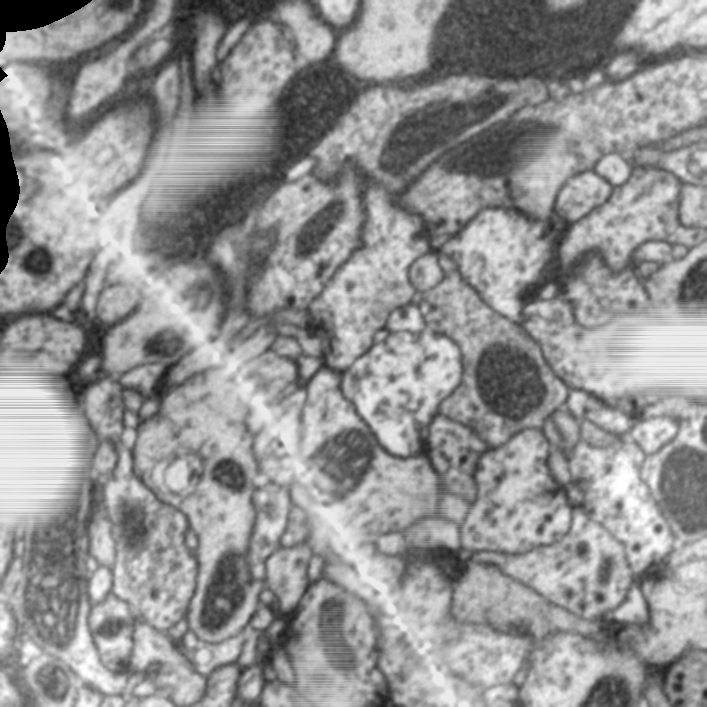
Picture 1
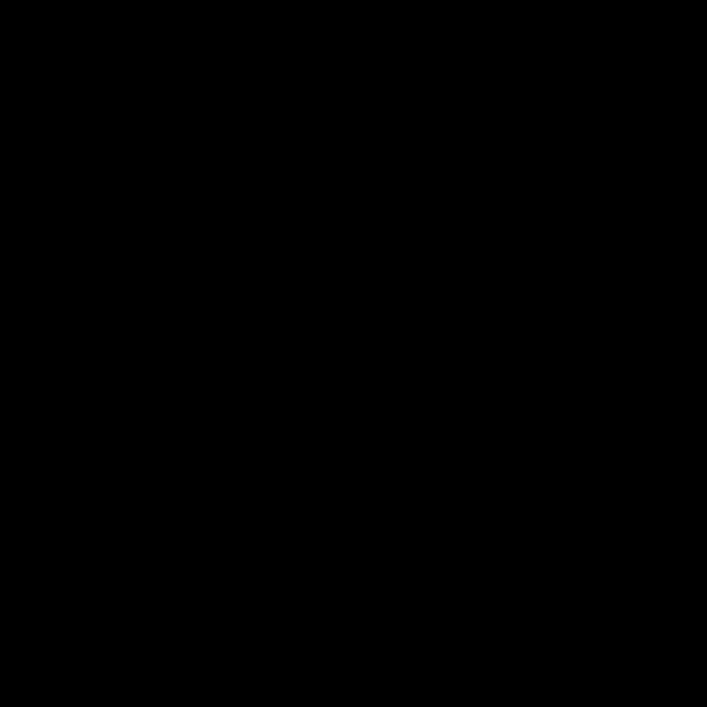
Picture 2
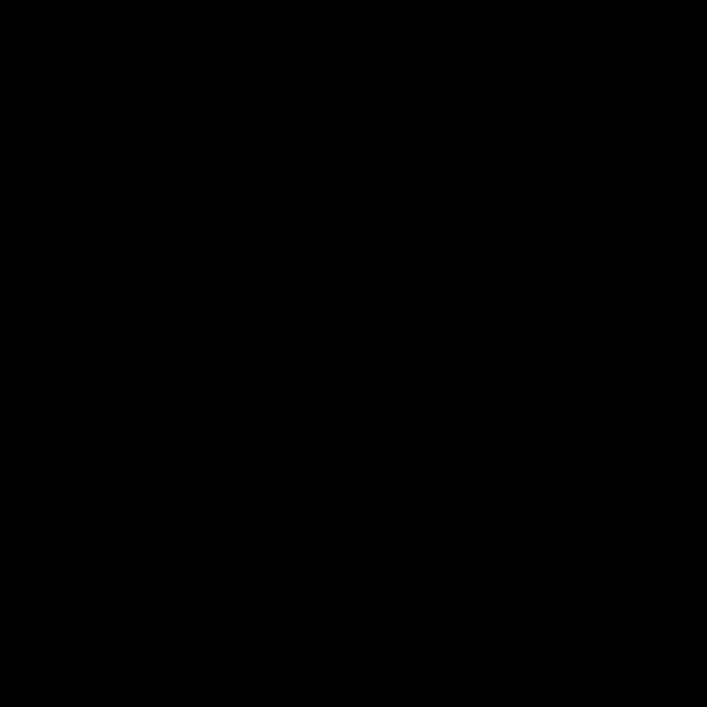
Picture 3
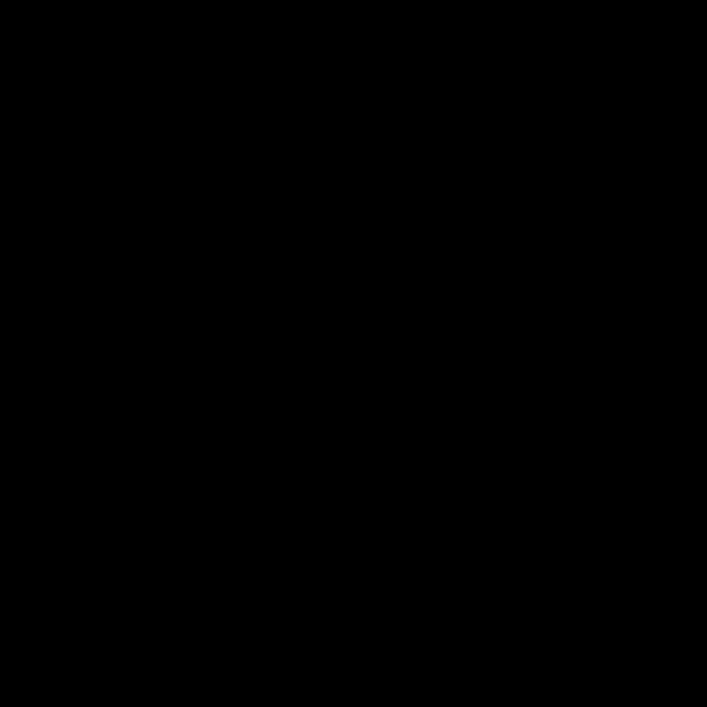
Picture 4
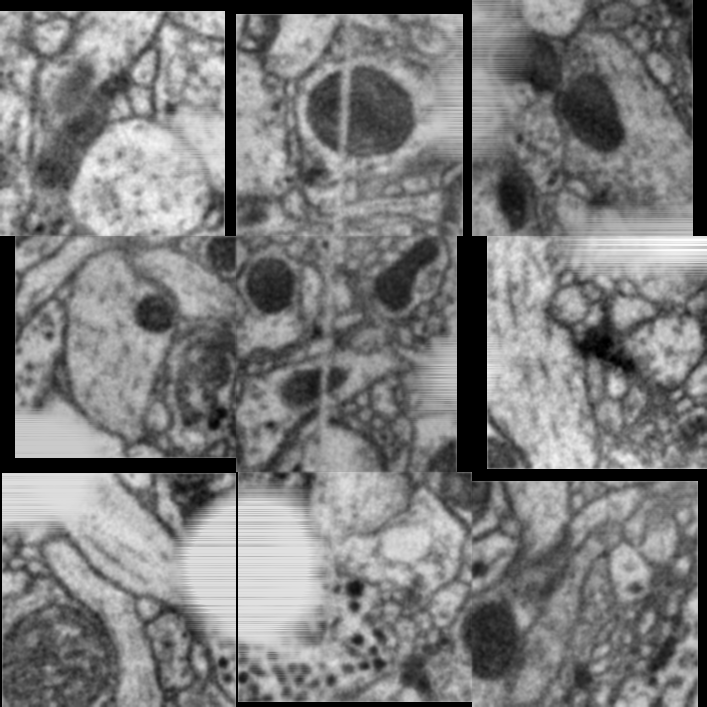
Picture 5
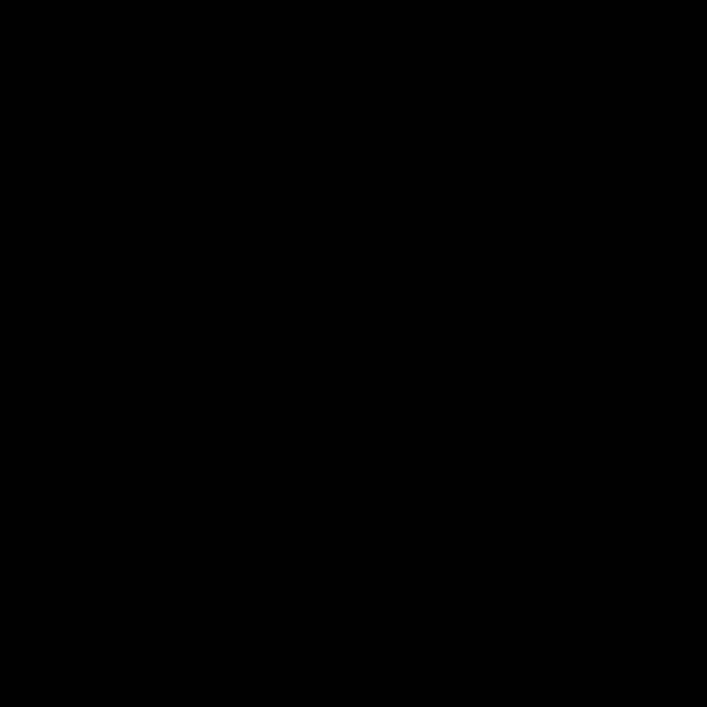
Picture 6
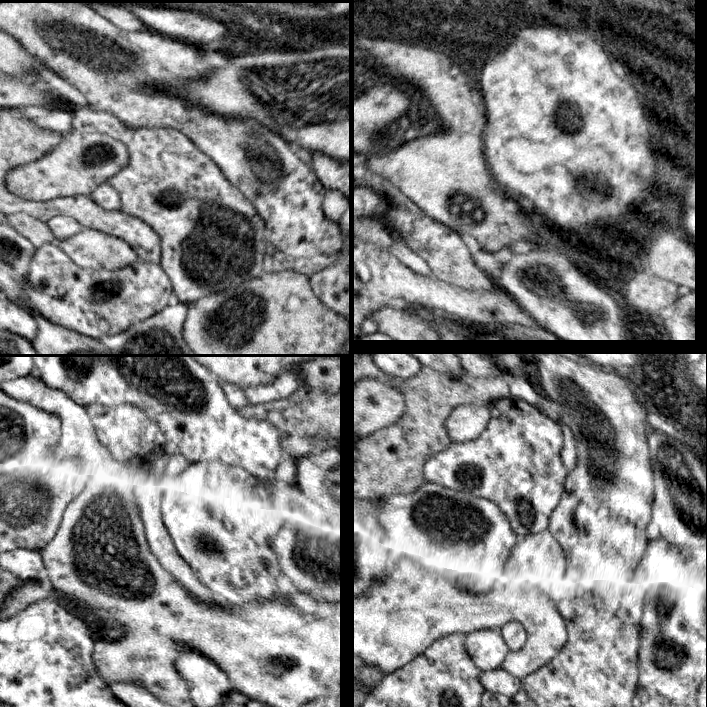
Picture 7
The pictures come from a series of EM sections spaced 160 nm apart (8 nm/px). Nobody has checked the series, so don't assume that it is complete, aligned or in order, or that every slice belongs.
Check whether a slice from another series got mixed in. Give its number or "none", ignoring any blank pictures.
5

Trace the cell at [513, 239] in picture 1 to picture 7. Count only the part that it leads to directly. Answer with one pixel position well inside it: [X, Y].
[210, 240]

